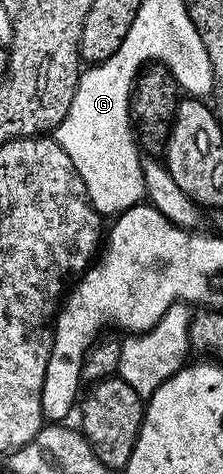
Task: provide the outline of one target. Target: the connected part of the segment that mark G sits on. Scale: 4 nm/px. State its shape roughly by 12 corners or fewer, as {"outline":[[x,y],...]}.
{"outline":[[122,44],[85,67],[54,139],[99,215],[143,201]]}

